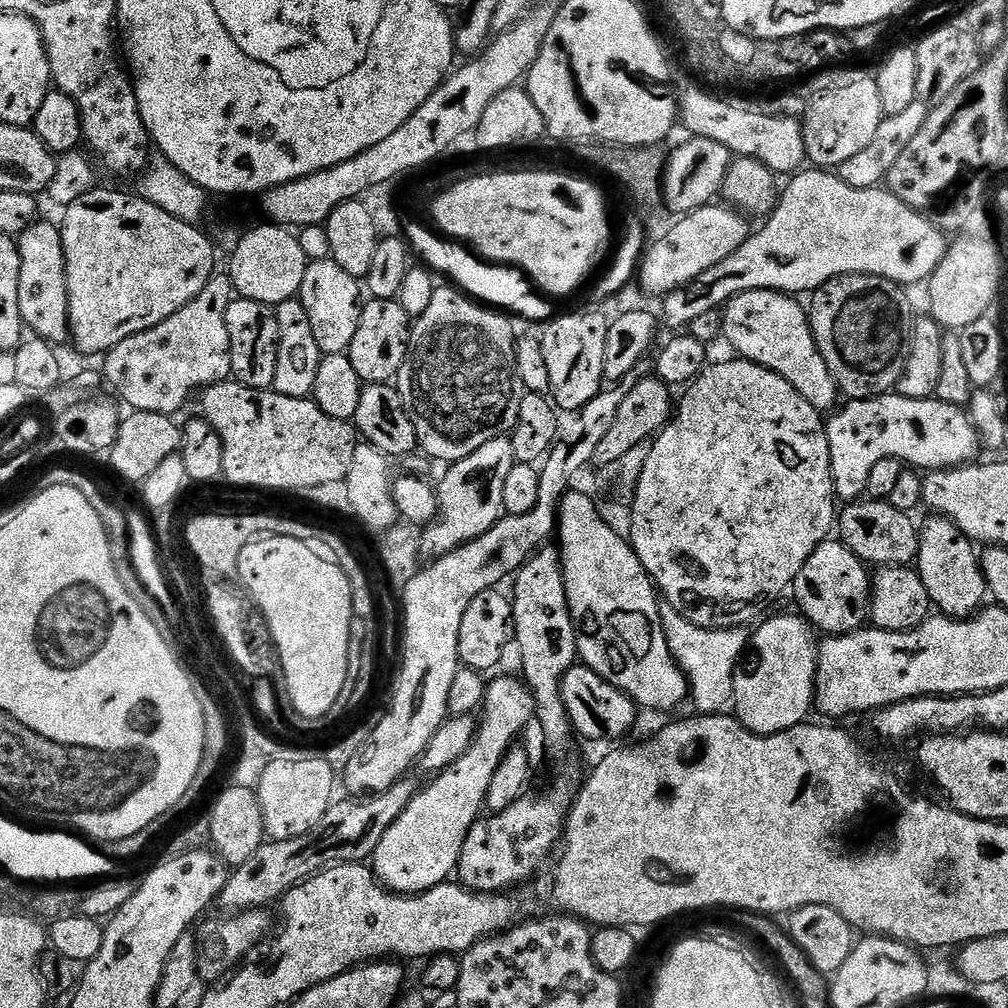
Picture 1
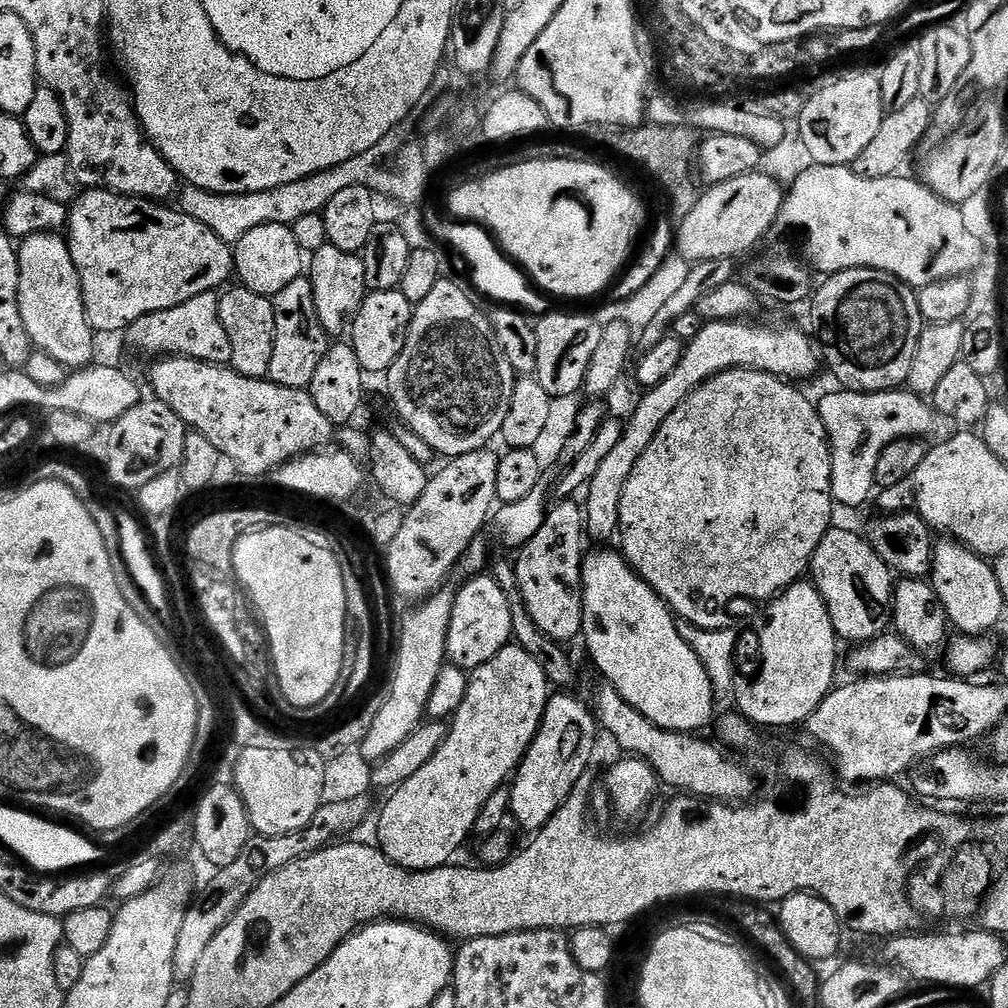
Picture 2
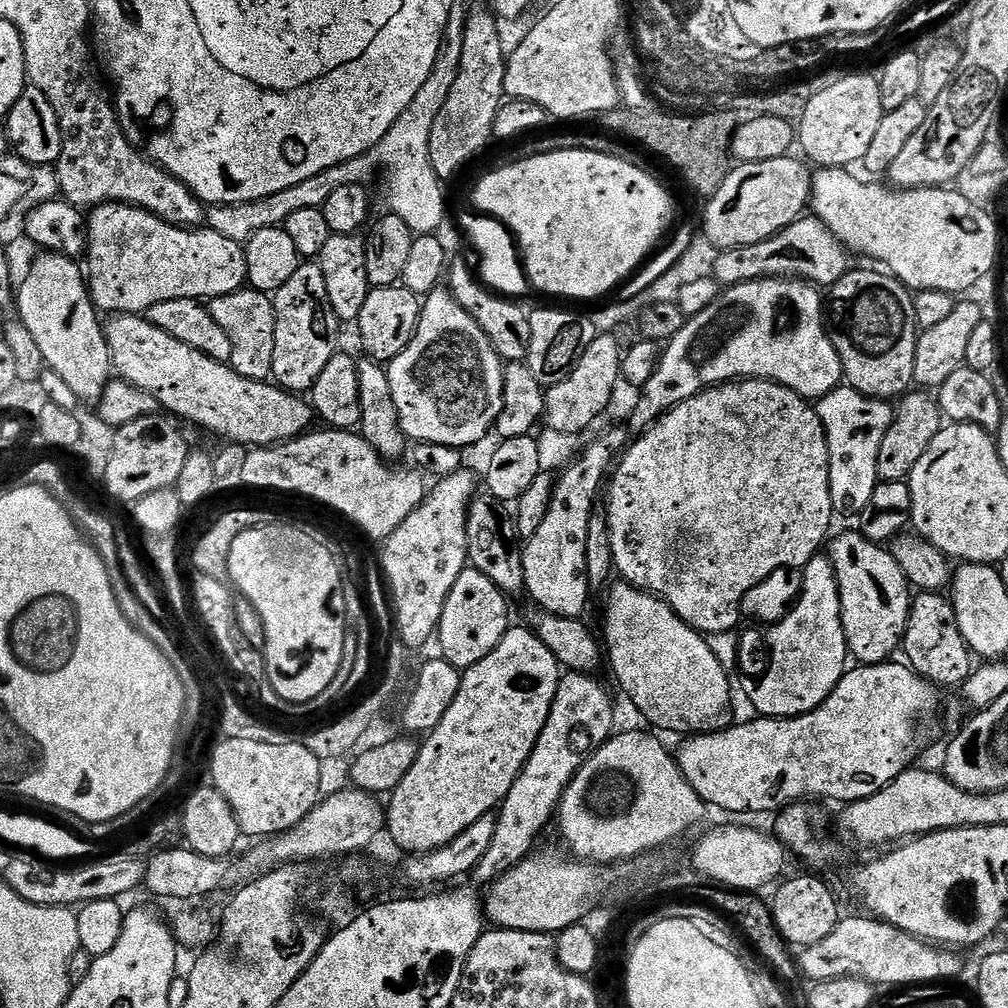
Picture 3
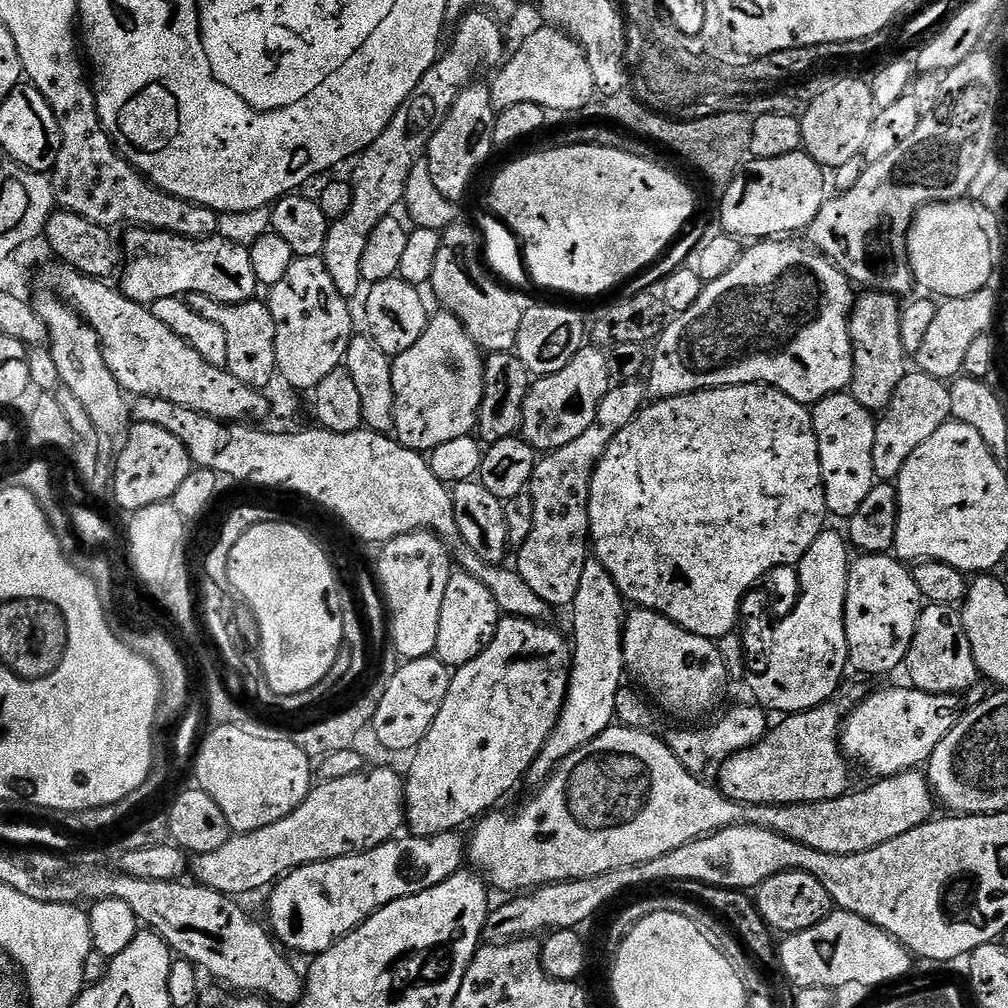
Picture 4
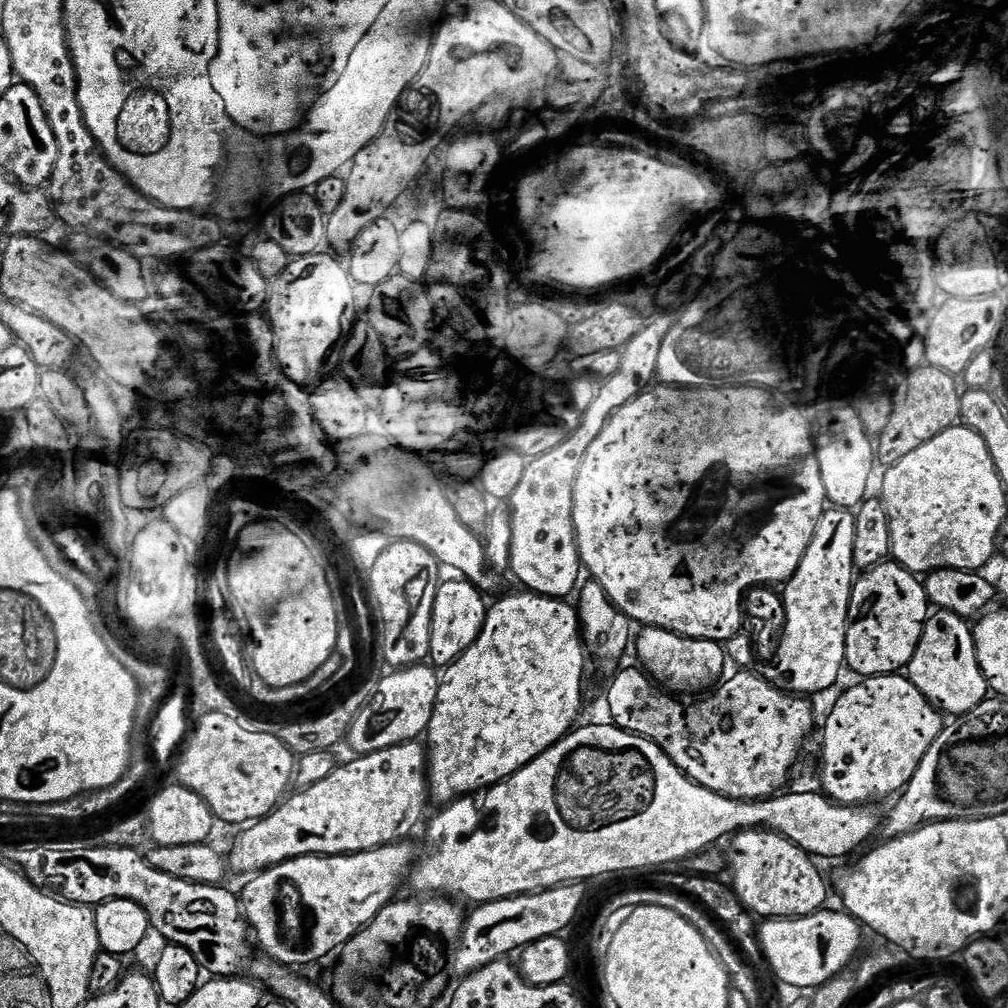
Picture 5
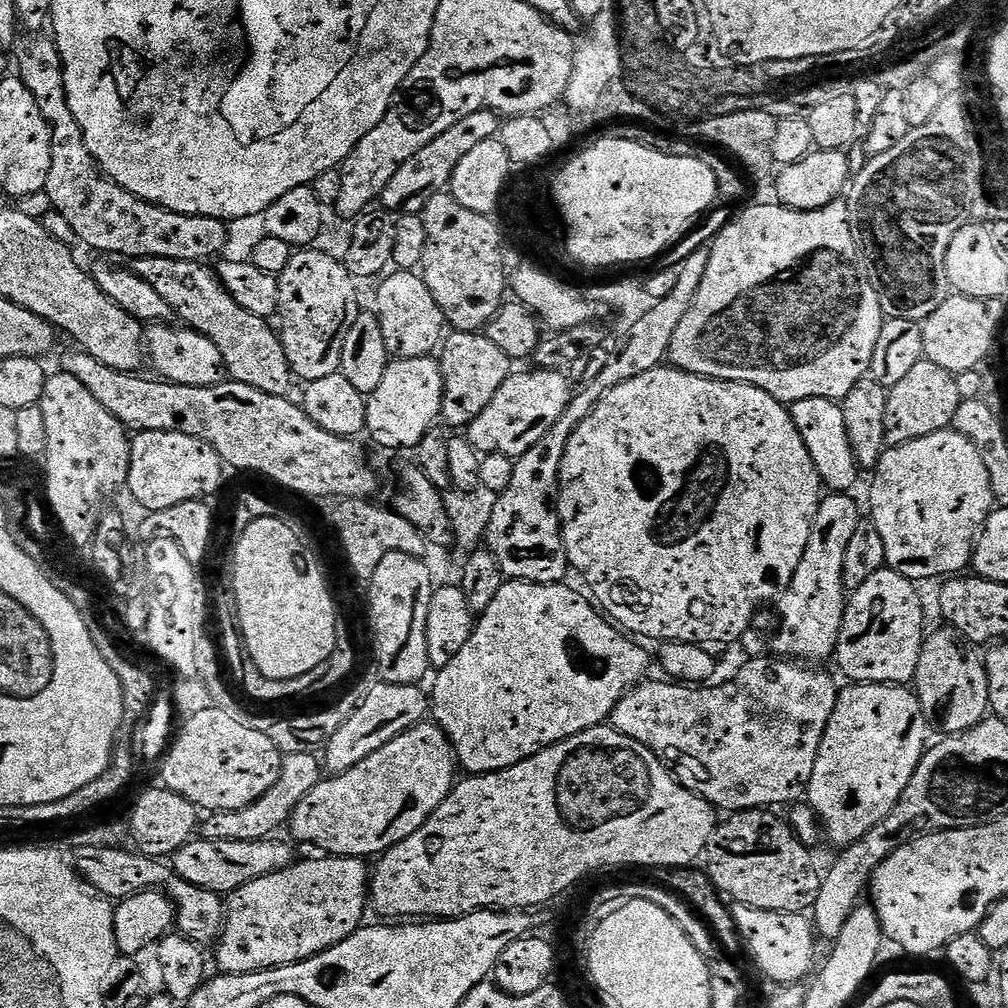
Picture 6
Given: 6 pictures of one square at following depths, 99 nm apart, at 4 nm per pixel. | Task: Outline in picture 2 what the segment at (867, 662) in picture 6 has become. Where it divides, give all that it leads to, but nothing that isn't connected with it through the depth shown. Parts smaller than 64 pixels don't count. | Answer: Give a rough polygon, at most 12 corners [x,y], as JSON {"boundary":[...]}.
{"boundary":[[829,528],[810,582],[841,641],[889,631],[894,573],[861,533]]}

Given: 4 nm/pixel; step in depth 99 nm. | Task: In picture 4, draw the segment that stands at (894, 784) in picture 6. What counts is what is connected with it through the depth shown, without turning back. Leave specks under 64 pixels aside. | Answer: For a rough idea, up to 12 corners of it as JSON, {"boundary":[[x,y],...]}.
{"boundary":[[872,692],[840,729],[872,778],[927,765],[966,711],[955,692]]}

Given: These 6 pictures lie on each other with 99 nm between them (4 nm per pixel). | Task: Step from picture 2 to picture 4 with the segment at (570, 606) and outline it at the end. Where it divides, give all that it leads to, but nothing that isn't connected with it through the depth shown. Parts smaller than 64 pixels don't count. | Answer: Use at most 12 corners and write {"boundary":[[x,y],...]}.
{"boundary":[[609,387],[574,442],[541,455],[532,529],[514,561],[553,609],[590,558],[590,482],[609,442],[646,404]]}

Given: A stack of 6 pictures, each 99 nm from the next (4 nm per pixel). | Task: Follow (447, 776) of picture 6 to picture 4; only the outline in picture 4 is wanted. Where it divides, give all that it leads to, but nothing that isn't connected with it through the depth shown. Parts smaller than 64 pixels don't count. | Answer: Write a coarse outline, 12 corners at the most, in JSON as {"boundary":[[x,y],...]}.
{"boundary":[[404,780],[317,783],[286,818],[193,855],[195,883],[241,898],[296,868],[393,839]]}

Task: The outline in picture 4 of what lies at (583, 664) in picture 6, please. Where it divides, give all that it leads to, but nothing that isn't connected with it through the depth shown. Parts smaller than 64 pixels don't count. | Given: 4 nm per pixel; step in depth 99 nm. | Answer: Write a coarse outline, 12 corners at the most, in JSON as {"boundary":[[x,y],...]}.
{"boundary":[[504,616],[406,772],[411,835],[493,811],[558,722],[570,644]]}

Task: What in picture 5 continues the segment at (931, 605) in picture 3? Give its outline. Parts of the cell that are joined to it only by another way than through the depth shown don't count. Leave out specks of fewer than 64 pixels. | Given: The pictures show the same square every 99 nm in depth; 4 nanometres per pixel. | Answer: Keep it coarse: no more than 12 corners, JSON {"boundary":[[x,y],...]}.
{"boundary":[[933,611],[906,669],[941,713],[990,696],[973,625]]}

